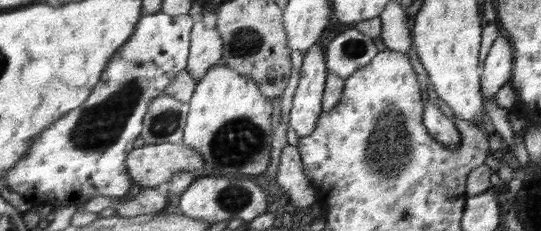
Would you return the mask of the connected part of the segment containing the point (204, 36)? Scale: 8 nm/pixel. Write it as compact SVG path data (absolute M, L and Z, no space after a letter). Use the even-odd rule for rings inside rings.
M196 22L195 29L192 30L191 60L188 66L188 73L200 81L216 66L216 62L223 57L224 48L223 36L216 28L207 30L204 22Z

